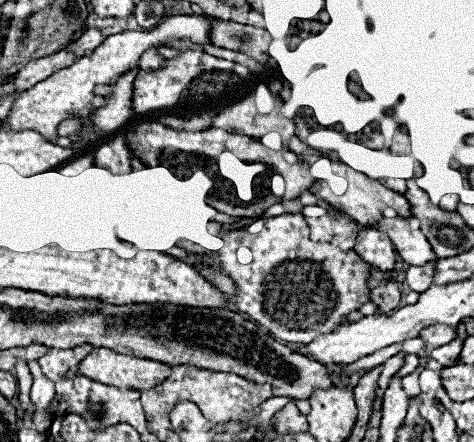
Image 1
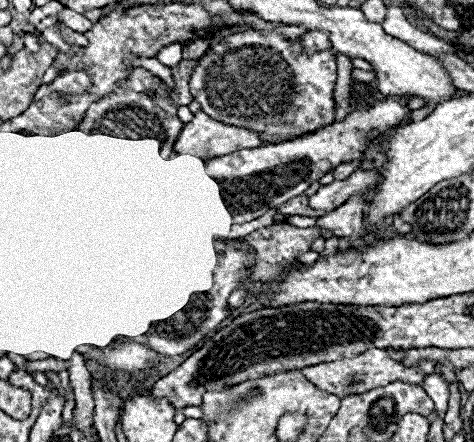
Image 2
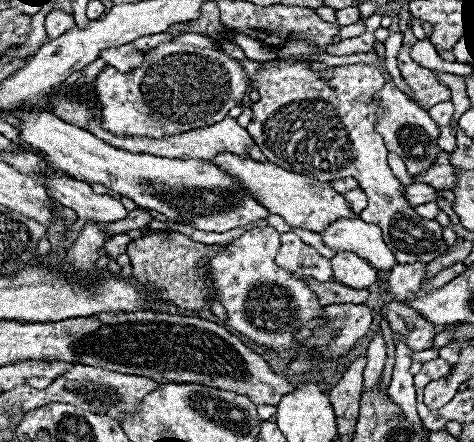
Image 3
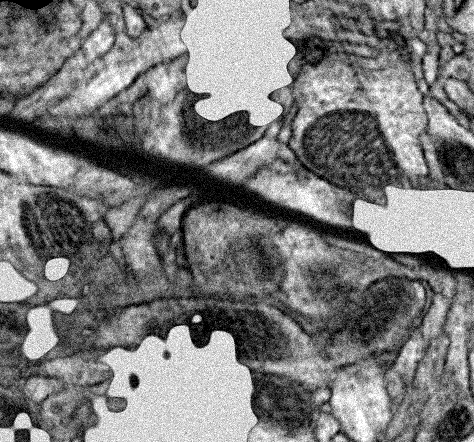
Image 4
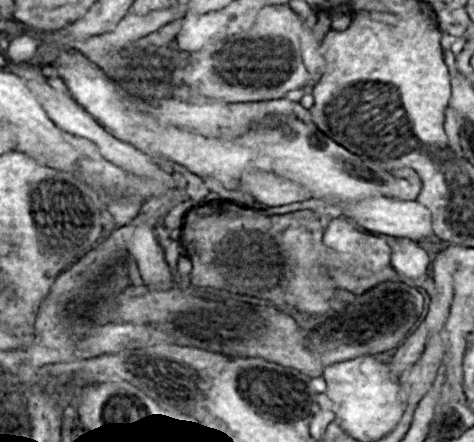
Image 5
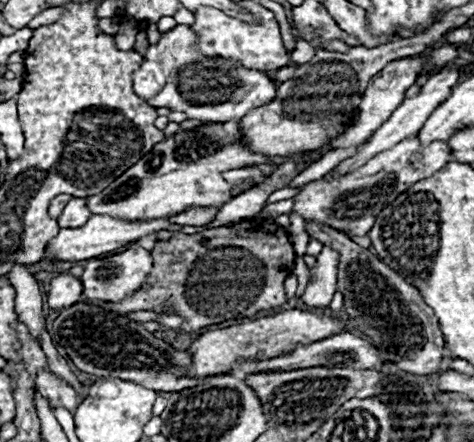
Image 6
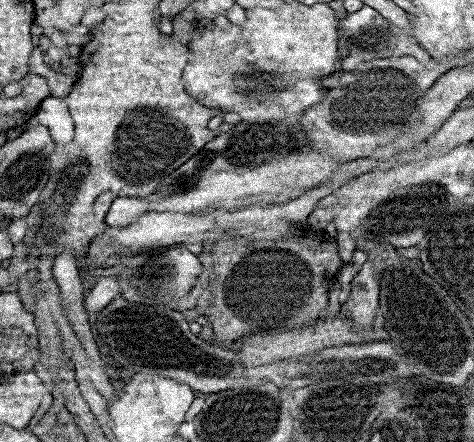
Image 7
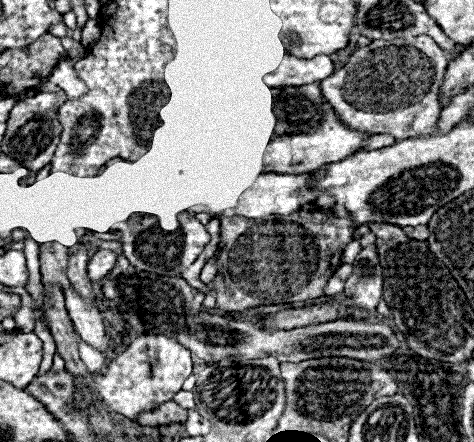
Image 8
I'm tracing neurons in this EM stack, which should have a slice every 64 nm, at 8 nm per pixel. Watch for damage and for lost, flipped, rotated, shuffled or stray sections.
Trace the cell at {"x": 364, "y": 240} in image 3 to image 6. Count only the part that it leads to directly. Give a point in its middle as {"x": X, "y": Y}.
{"x": 101, "y": 235}

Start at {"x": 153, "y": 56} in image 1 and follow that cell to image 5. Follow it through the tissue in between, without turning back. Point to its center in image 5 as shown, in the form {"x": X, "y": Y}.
{"x": 198, "y": 31}

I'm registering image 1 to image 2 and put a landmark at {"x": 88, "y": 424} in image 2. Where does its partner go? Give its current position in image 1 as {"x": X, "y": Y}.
{"x": 393, "y": 409}

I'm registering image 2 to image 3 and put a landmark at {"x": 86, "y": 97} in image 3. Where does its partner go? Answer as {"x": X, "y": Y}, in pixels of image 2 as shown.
{"x": 344, "y": 84}

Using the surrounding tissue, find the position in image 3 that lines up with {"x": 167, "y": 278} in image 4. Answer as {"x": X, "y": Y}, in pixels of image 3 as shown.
{"x": 114, "y": 294}

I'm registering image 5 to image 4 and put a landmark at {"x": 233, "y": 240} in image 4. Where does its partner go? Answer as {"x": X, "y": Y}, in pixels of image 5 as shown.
{"x": 234, "y": 237}

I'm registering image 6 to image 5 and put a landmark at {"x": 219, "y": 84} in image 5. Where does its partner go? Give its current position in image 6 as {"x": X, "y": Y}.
{"x": 249, "y": 102}

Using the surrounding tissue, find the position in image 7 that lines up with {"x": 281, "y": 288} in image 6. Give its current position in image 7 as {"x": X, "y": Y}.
{"x": 324, "y": 294}

